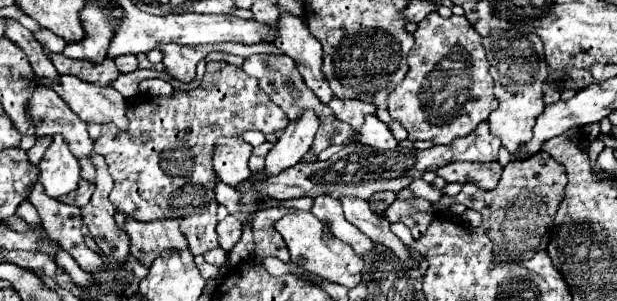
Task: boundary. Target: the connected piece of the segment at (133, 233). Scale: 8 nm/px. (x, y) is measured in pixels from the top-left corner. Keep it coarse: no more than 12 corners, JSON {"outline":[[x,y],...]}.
{"outline":[[128,217],[130,255],[146,267],[160,251],[186,247],[176,219]]}

